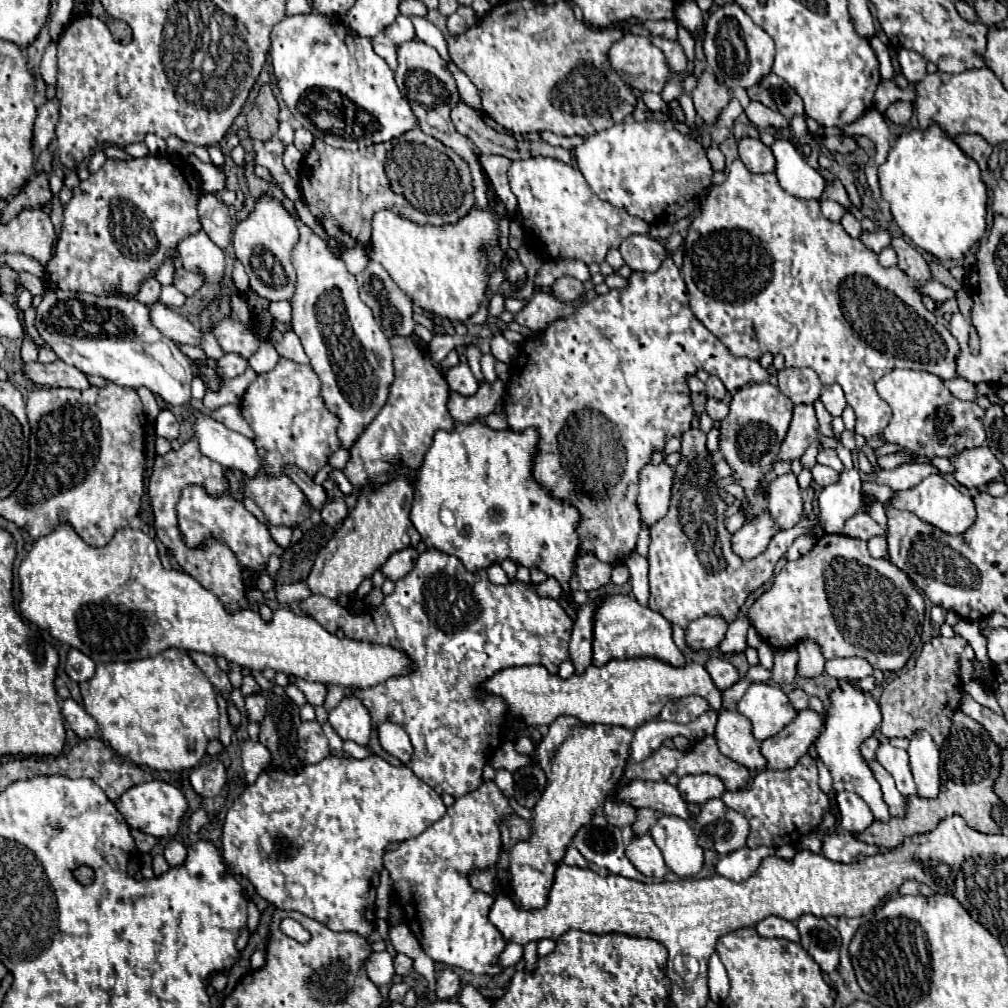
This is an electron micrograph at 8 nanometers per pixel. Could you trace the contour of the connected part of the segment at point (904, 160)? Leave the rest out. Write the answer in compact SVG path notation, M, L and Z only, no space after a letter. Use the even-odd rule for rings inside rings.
M932 125L926 131L914 129L898 137L896 145L888 153L888 159L878 167L878 181L882 197L888 201L890 213L902 233L910 237L914 245L932 253L940 261L962 259L986 231L988 191L980 179L980 169L938 125Z

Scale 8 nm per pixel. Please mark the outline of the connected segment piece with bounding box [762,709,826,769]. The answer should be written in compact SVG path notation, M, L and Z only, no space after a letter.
M804 709L798 713L798 717L786 725L778 735L762 741L762 755L768 761L768 769L788 769L798 763L798 759L810 751L814 741L818 739L818 733L822 733L822 721L826 721L826 711L818 713L814 709Z

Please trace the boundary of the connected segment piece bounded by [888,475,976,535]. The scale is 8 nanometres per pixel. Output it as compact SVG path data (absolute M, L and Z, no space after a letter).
M928 475L926 479L922 479L916 487L906 489L906 491L894 491L894 497L888 501L888 505L892 509L900 509L900 511L910 511L914 515L918 515L922 521L938 527L944 533L950 535L962 535L966 533L966 529L970 529L970 525L976 519L976 509L972 503L970 495L960 493L954 485L950 485L944 477L940 475Z

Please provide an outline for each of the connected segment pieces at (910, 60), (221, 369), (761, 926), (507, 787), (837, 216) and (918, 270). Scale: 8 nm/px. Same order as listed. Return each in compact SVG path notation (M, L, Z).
M900 49L898 53L898 63L902 69L902 75L910 81L910 83L918 83L926 77L926 61L922 55L918 55L916 51L910 49Z
M228 353L224 357L218 359L218 375L222 379L232 379L232 377L238 377L242 371L246 371L248 367L248 361L240 355L234 355L234 353Z
M766 917L764 921L760 921L756 925L756 931L762 937L780 937L780 939L788 939L794 943L800 941L800 933L798 933L796 925L792 921L782 919L782 917Z
M498 769L494 781L496 781L496 785L500 787L500 791L502 791L506 797L512 797L512 791L514 791L514 779L512 779L512 773L510 773L510 771Z
M820 201L820 207L822 207L824 217L828 217L830 221L840 221L842 215L846 213L846 209L836 201Z
M892 239L892 247L898 253L898 267L916 283L926 283L932 279L928 261L920 255L920 251L910 245L906 239Z

